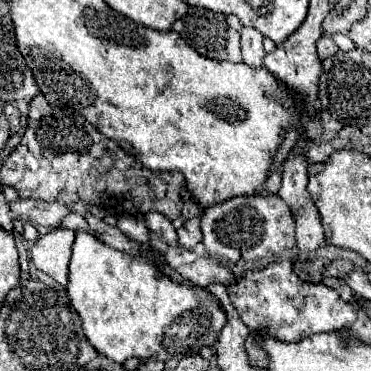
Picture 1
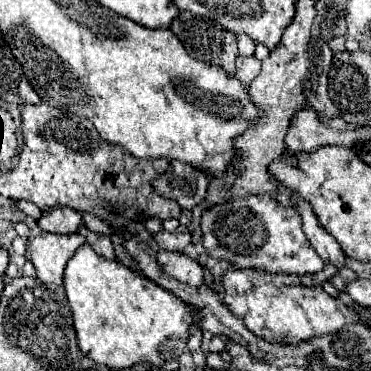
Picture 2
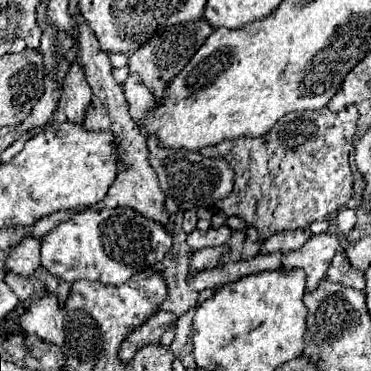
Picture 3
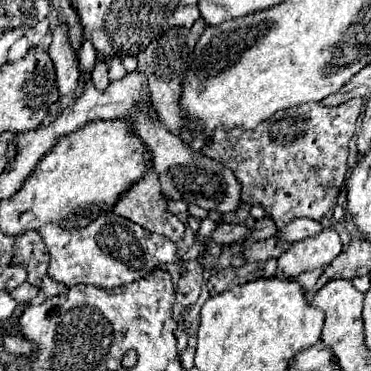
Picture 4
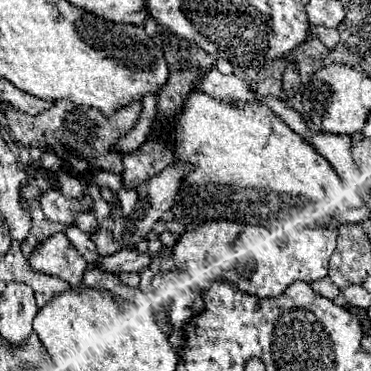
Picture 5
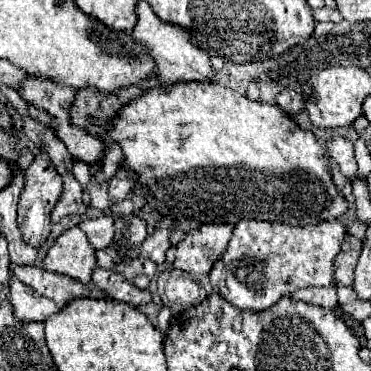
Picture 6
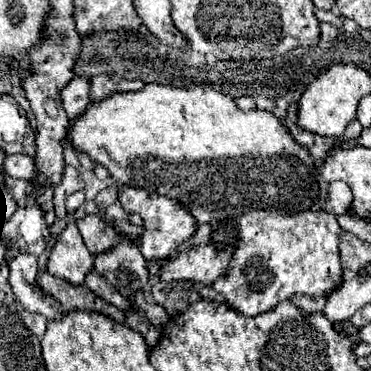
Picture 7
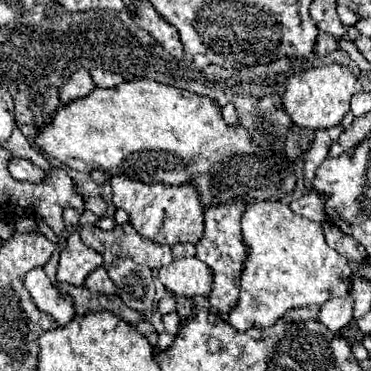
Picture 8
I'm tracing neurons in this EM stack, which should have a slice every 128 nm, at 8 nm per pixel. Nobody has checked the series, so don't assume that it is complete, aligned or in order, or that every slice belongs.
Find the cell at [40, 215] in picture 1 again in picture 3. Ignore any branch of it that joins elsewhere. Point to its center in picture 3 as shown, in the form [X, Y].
[294, 240]

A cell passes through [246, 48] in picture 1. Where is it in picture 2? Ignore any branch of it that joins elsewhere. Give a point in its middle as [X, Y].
[247, 67]

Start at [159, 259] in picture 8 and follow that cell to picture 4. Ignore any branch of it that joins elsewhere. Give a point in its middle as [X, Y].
[224, 233]

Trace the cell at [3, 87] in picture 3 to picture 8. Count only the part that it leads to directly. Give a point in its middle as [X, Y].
[317, 98]

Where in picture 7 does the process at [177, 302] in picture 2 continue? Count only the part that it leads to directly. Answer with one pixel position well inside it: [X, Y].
[99, 370]

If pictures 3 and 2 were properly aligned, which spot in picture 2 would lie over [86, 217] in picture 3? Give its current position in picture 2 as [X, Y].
[280, 221]

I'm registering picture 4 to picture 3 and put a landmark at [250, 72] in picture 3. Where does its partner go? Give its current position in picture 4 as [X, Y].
[243, 73]

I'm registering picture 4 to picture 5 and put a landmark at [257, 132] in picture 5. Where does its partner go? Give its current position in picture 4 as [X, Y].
[107, 130]

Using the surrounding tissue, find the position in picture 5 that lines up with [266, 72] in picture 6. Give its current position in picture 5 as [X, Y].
[263, 75]

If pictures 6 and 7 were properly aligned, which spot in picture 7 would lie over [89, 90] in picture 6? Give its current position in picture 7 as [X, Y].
[93, 89]

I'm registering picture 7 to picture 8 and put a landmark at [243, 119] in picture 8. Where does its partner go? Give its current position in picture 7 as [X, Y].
[245, 117]

